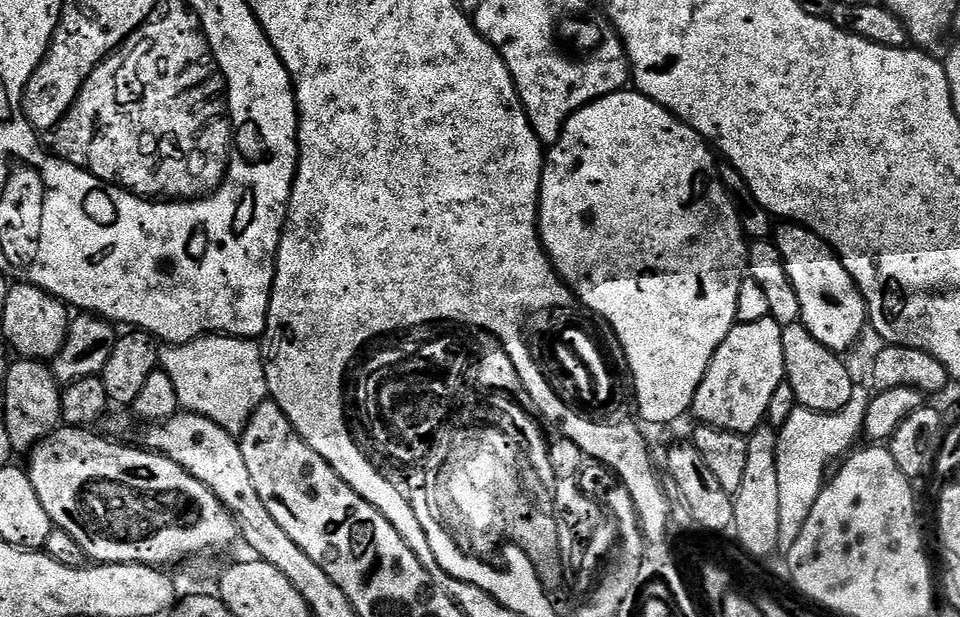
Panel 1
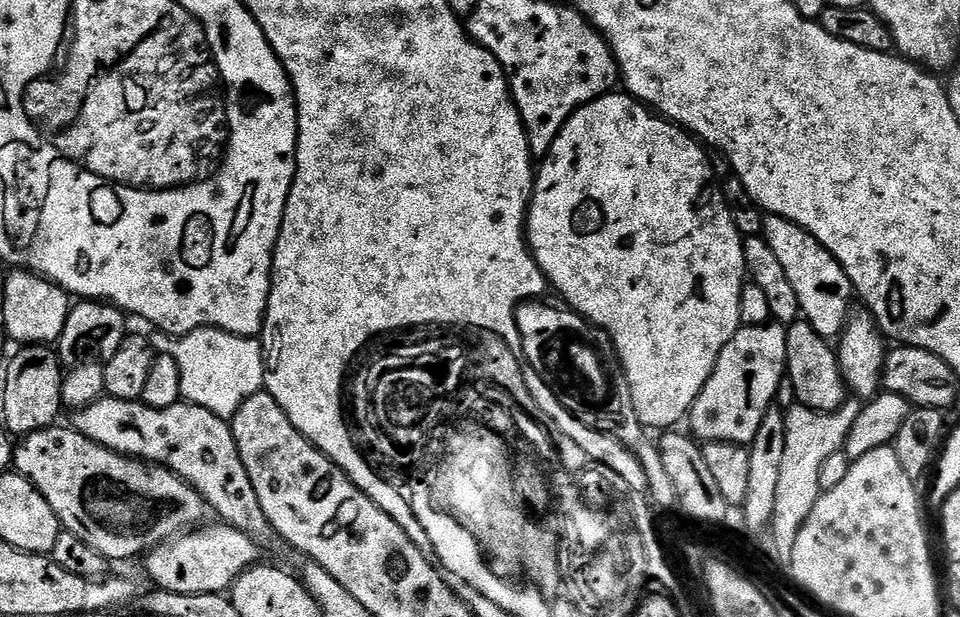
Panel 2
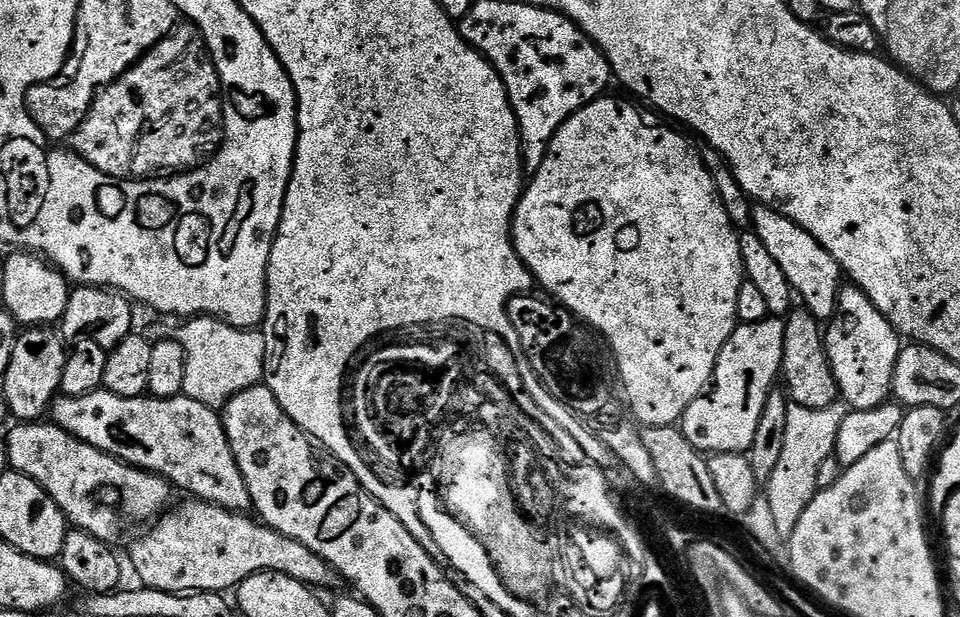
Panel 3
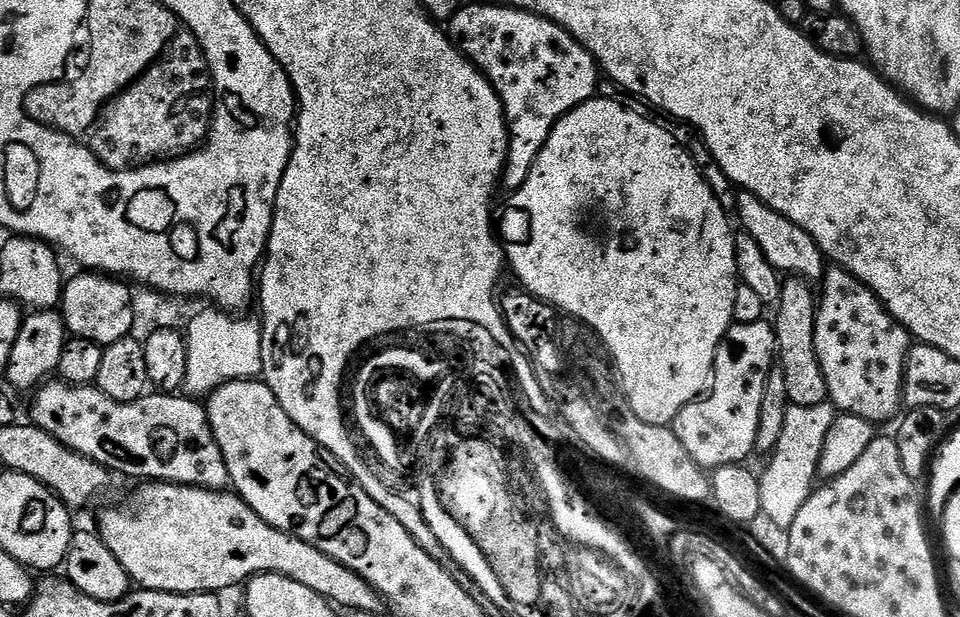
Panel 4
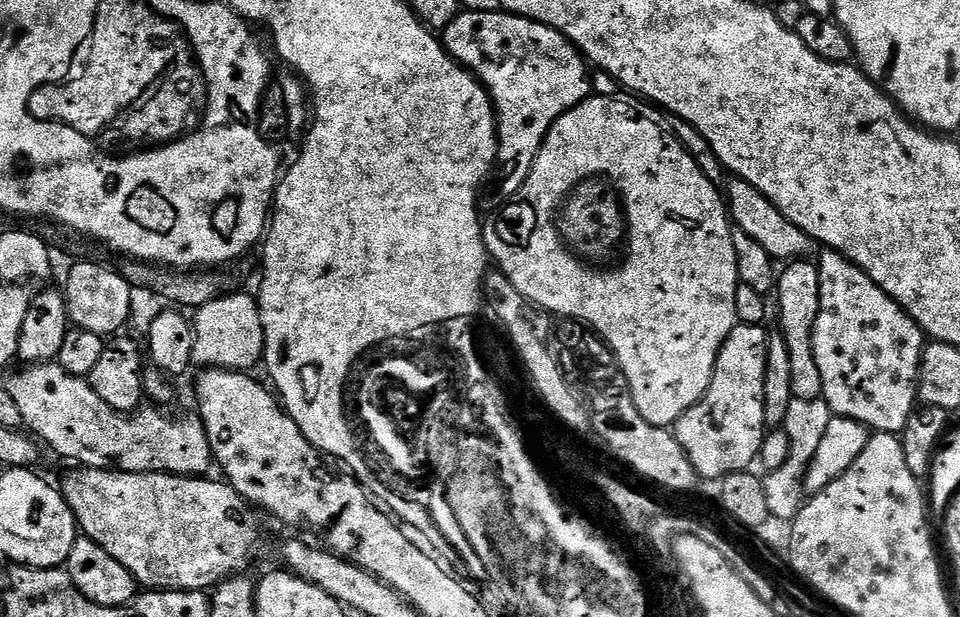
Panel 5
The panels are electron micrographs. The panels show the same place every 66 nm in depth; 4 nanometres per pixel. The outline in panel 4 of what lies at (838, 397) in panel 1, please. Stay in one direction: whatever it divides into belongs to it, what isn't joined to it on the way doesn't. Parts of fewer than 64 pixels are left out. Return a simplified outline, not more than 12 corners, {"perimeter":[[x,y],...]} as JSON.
{"perimeter":[[784,280],[775,309],[789,405],[828,400],[814,346],[818,296]]}

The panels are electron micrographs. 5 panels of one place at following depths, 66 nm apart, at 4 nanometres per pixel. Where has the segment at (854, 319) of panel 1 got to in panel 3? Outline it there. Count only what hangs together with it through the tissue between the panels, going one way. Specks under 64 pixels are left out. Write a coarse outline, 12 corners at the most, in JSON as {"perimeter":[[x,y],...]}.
{"perimeter":[[773,208],[751,231],[817,320],[836,315],[840,263]]}

